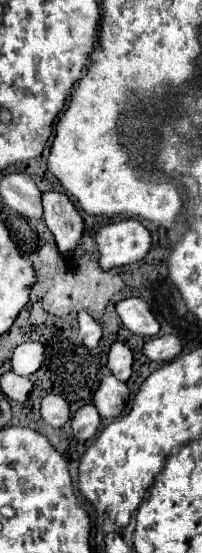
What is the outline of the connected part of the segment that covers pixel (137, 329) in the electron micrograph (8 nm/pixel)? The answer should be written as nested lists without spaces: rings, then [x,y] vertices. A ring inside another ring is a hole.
[[[126,298],[116,304],[116,310],[124,322],[124,326],[132,334],[140,336],[156,336],[160,326],[150,310],[150,306],[142,298]]]

